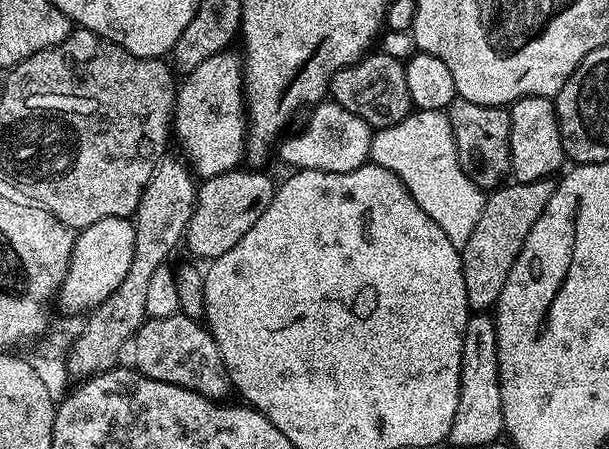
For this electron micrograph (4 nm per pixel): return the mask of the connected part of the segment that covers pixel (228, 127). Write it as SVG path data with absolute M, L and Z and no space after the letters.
M223 51L207 58L197 69L190 71L179 84L176 94L175 109L173 111L172 133L174 141L182 146L183 160L194 163L193 172L202 179L218 176L223 172L233 170L244 154L246 145L246 121L244 118L243 102L243 74L239 58Z

